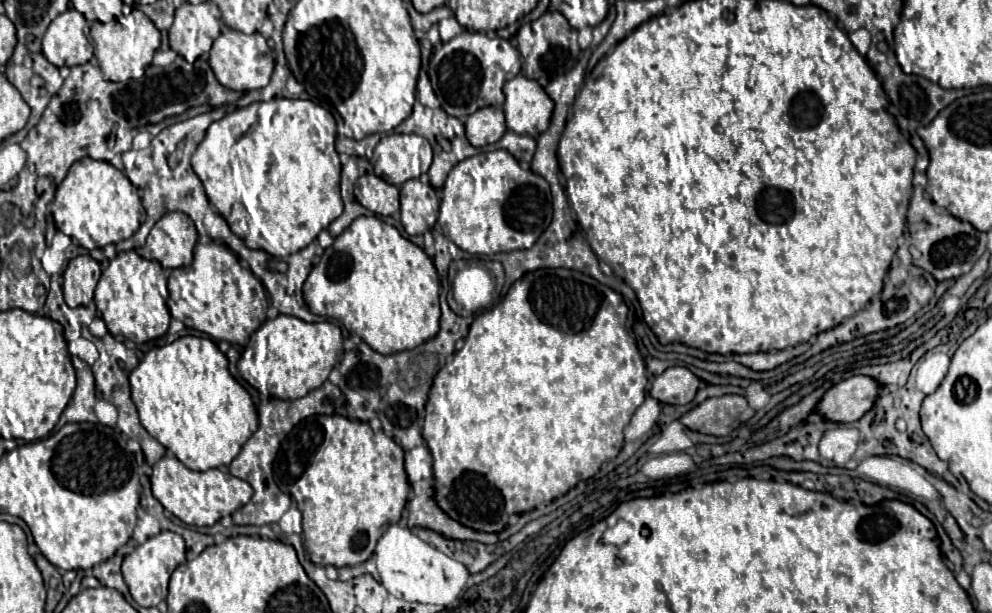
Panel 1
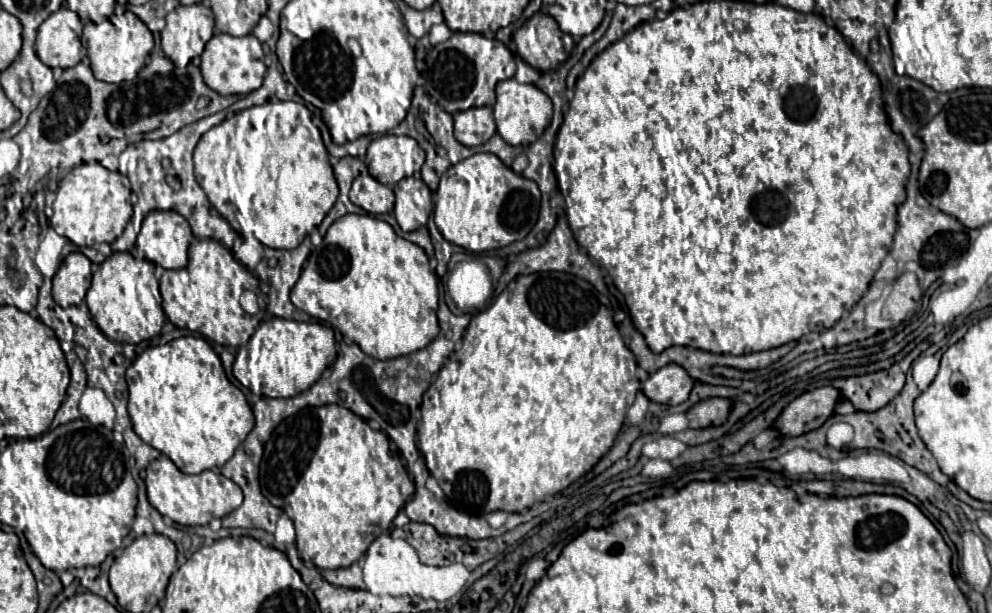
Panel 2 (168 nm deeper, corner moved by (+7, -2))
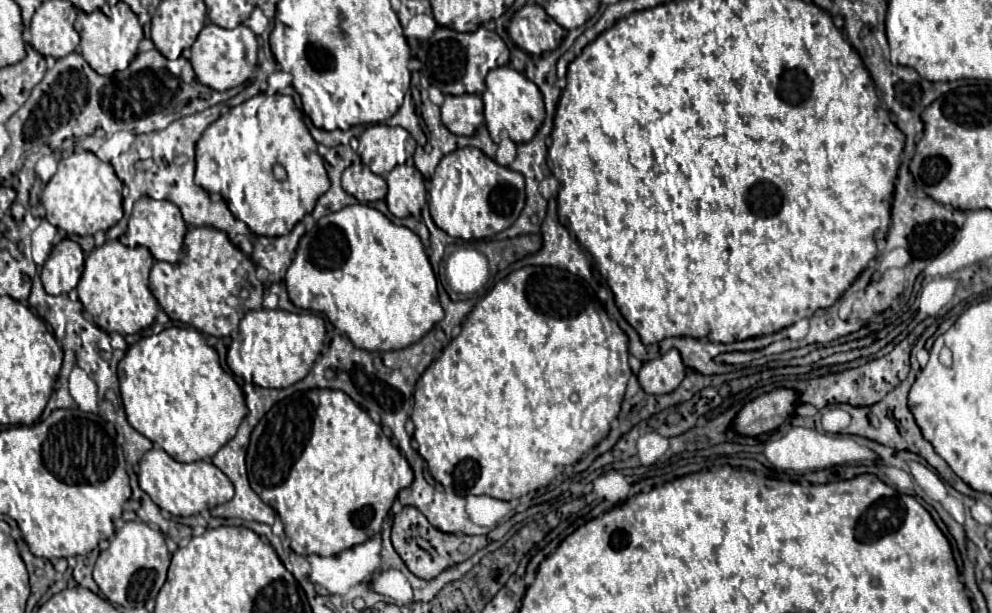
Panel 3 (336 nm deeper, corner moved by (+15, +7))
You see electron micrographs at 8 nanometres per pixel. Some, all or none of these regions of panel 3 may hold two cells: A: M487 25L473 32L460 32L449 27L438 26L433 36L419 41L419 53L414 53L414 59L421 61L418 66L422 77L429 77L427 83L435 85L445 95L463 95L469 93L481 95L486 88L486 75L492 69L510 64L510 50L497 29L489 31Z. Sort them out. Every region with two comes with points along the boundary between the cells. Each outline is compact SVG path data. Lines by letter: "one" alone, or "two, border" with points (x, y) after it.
A: one

